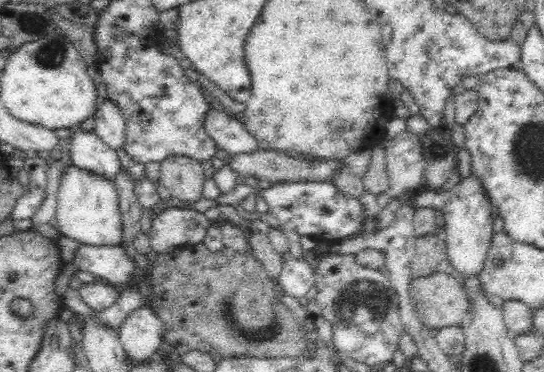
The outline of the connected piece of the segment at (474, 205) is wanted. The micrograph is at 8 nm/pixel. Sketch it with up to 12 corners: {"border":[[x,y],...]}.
{"border":[[470,175],[448,192],[413,198],[443,212],[446,260],[478,276],[496,215]]}

